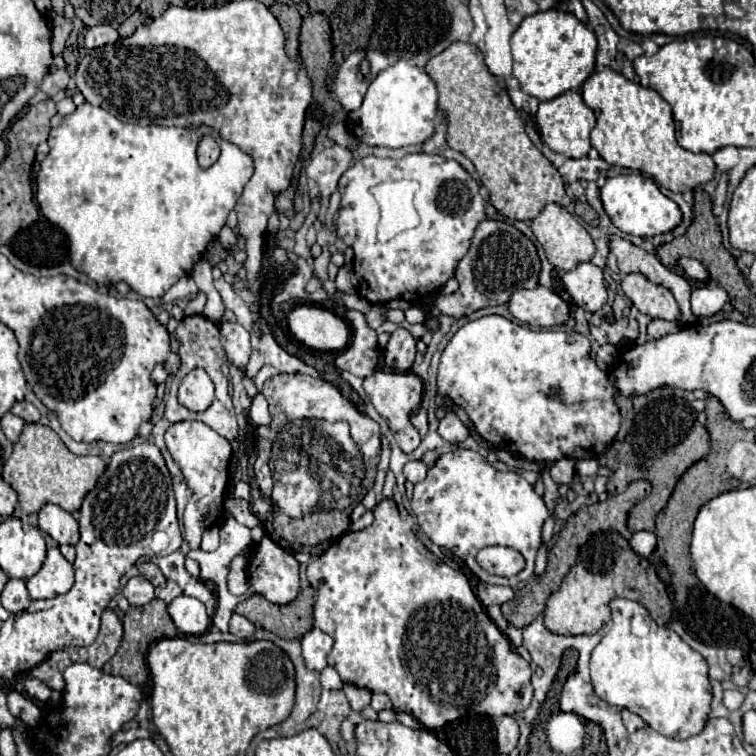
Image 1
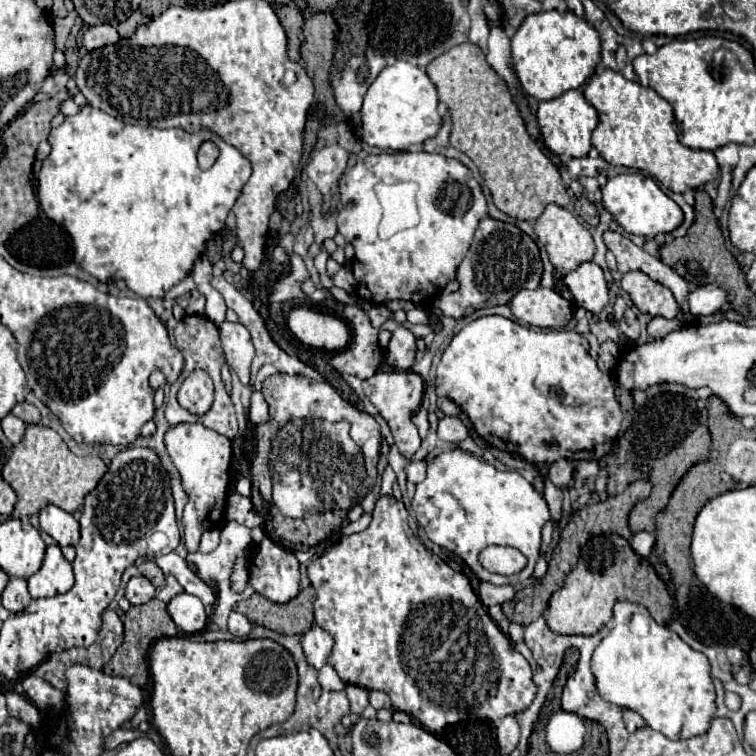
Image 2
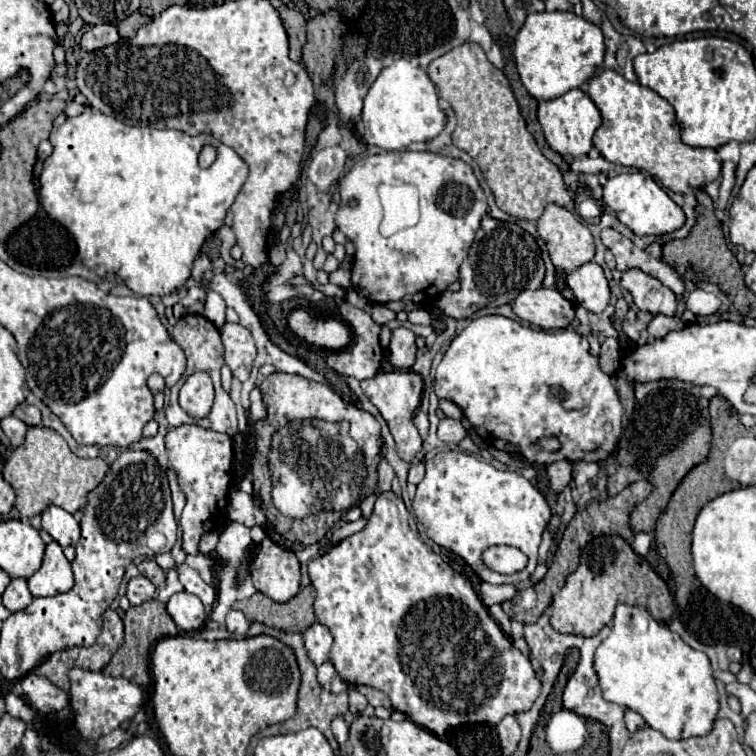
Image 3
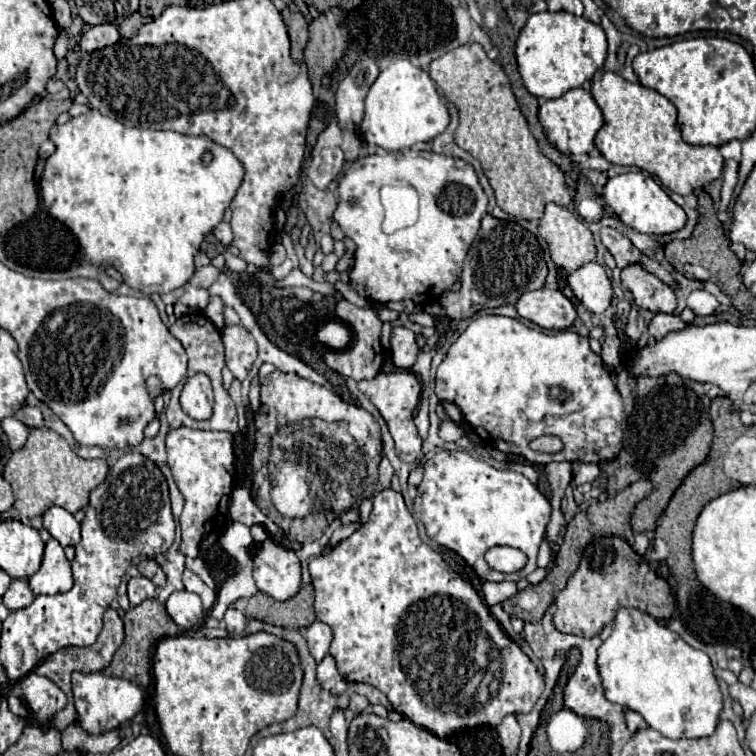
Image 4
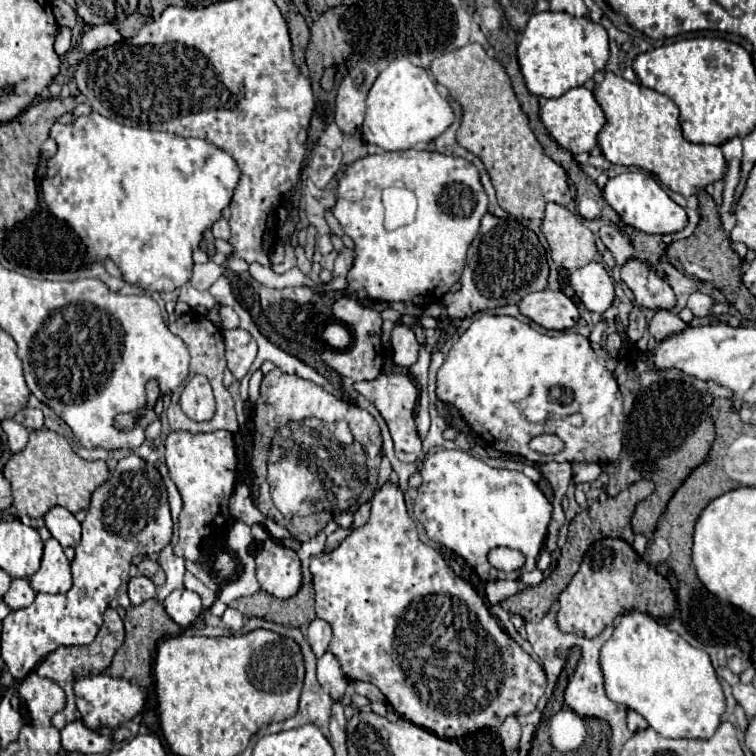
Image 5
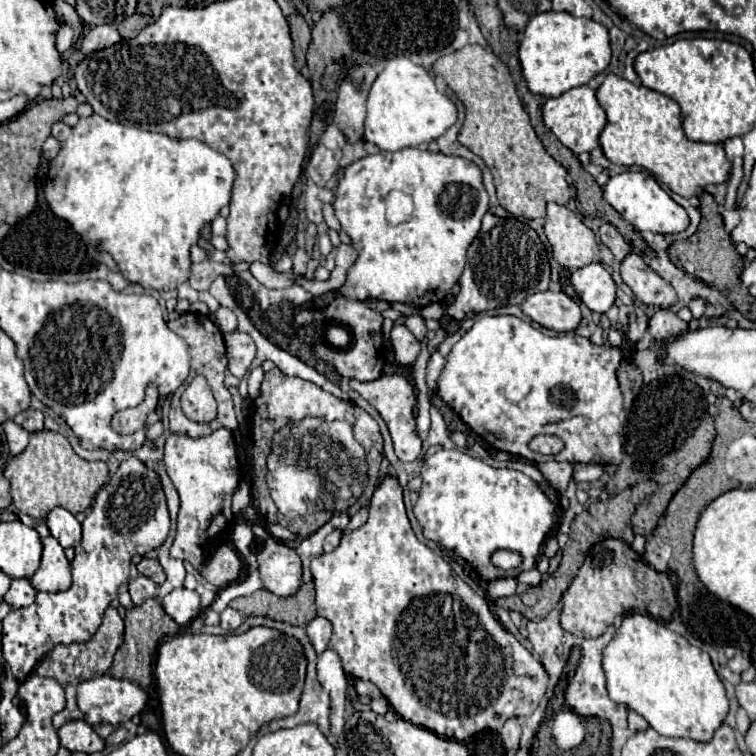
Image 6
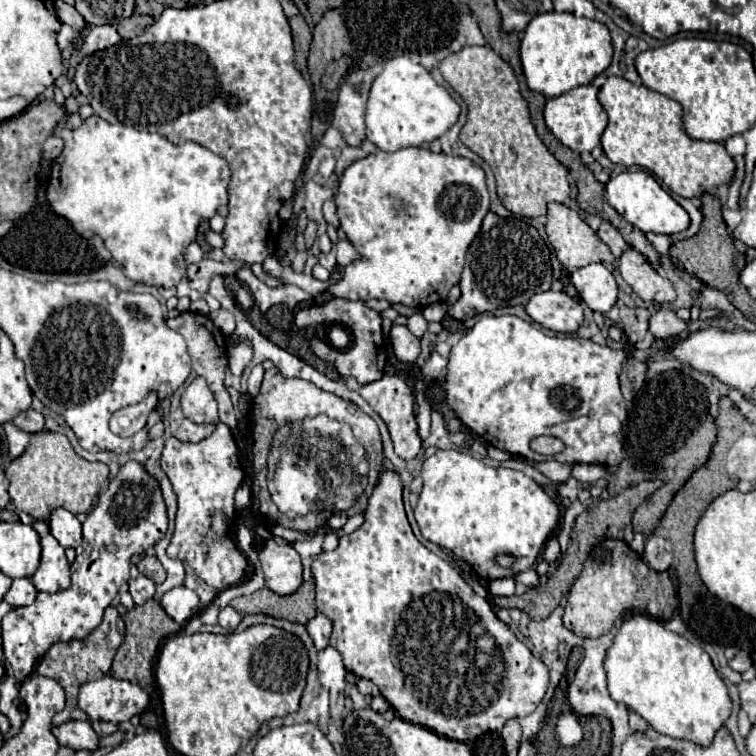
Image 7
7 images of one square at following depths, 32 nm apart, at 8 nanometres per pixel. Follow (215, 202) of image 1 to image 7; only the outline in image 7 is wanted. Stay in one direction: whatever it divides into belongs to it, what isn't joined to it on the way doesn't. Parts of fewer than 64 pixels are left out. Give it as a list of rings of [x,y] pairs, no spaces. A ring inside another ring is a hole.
[[[92,116],[92,118],[86,118],[84,124],[78,128],[78,130],[70,130],[62,124],[56,126],[56,136],[60,136],[64,140],[64,150],[62,154],[54,160],[52,164],[52,174],[50,174],[50,186],[46,190],[46,198],[52,206],[52,210],[60,216],[64,216],[66,220],[72,222],[72,226],[76,228],[76,232],[84,238],[90,238],[92,234],[98,234],[102,240],[104,240],[104,246],[106,250],[114,256],[114,260],[118,260],[122,264],[122,270],[124,274],[130,278],[130,280],[136,280],[136,282],[144,282],[144,284],[150,284],[150,286],[156,286],[156,288],[172,288],[176,286],[184,276],[186,276],[186,262],[182,258],[182,252],[184,252],[184,246],[190,244],[194,238],[196,238],[196,230],[198,230],[198,224],[202,218],[212,218],[218,210],[218,206],[222,204],[228,204],[228,182],[230,182],[230,170],[228,170],[228,164],[224,158],[216,156],[214,152],[210,152],[208,148],[200,146],[200,144],[194,144],[194,142],[186,142],[186,144],[172,144],[168,142],[166,138],[162,138],[160,134],[150,134],[150,132],[140,132],[132,126],[124,126],[124,124],[108,124],[106,120],[102,120],[100,116]]]

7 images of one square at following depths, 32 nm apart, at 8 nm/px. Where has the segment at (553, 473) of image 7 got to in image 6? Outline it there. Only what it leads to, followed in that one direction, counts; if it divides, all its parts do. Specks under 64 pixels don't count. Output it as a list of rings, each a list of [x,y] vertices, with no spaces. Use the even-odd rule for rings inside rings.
[[[550,460],[550,462],[544,462],[544,464],[538,464],[538,470],[548,478],[548,482],[556,488],[558,494],[566,488],[566,484],[572,478],[572,464],[568,464],[568,462]]]

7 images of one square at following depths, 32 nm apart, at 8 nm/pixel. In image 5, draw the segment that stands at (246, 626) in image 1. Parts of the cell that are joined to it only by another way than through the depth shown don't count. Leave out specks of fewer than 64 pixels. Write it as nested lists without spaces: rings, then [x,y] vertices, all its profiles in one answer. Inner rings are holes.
[[[226,608],[224,616],[222,616],[222,626],[230,632],[238,632],[244,626],[244,616],[234,608]]]

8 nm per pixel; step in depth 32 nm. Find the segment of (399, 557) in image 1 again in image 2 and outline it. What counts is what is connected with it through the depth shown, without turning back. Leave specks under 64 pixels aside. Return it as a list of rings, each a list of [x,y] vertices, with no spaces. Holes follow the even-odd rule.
[[[388,494],[388,496],[380,496],[376,500],[376,508],[372,512],[372,522],[364,532],[338,540],[328,552],[324,552],[322,556],[314,558],[308,564],[308,578],[310,578],[310,582],[316,590],[316,600],[314,600],[316,624],[322,626],[324,630],[328,630],[334,638],[334,648],[332,648],[332,654],[330,654],[328,662],[334,666],[334,670],[338,672],[338,676],[346,684],[386,692],[392,700],[394,710],[406,712],[414,722],[420,722],[422,726],[426,726],[430,732],[436,732],[436,734],[440,734],[446,726],[458,724],[458,722],[464,722],[464,720],[476,720],[476,718],[478,720],[498,720],[498,718],[504,718],[508,714],[518,714],[518,712],[526,710],[532,704],[532,700],[536,698],[536,692],[538,692],[538,686],[532,680],[532,668],[530,668],[528,660],[518,650],[514,650],[512,640],[488,616],[486,606],[474,594],[468,578],[460,572],[454,572],[440,556],[436,556],[432,550],[428,550],[420,542],[418,524],[408,514],[402,500],[396,500],[392,494]]]

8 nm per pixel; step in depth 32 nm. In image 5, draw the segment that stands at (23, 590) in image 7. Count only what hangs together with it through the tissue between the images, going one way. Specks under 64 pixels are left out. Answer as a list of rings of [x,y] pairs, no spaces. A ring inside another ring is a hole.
[[[20,578],[20,580],[12,580],[10,584],[10,590],[4,594],[4,602],[12,608],[12,610],[18,610],[18,608],[26,608],[34,602],[34,590],[30,586],[30,582],[26,578]]]

